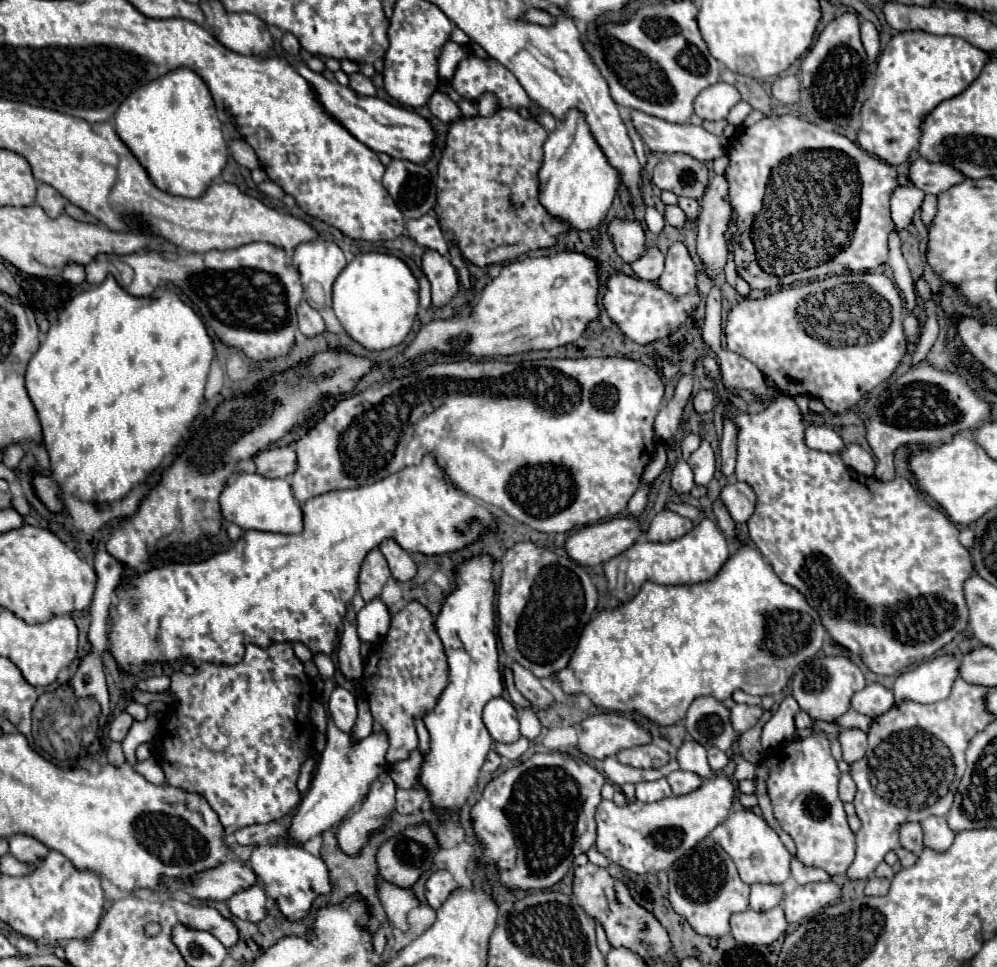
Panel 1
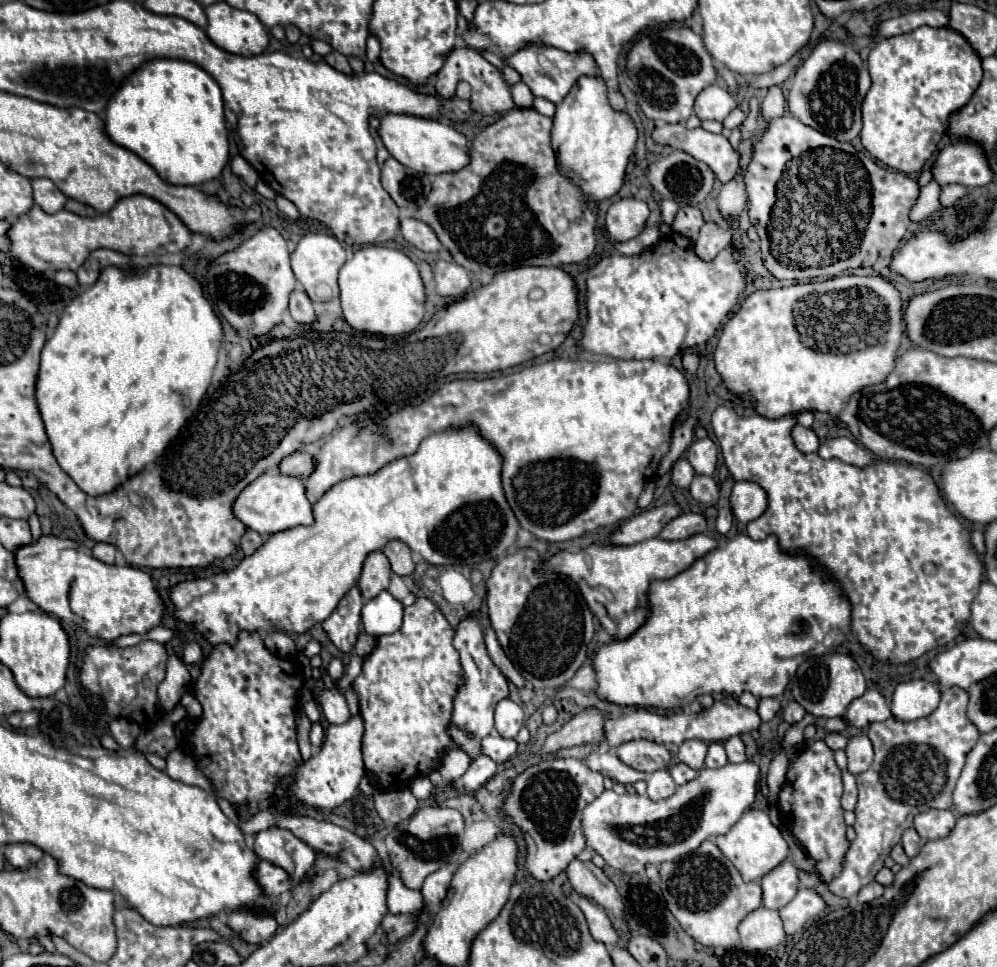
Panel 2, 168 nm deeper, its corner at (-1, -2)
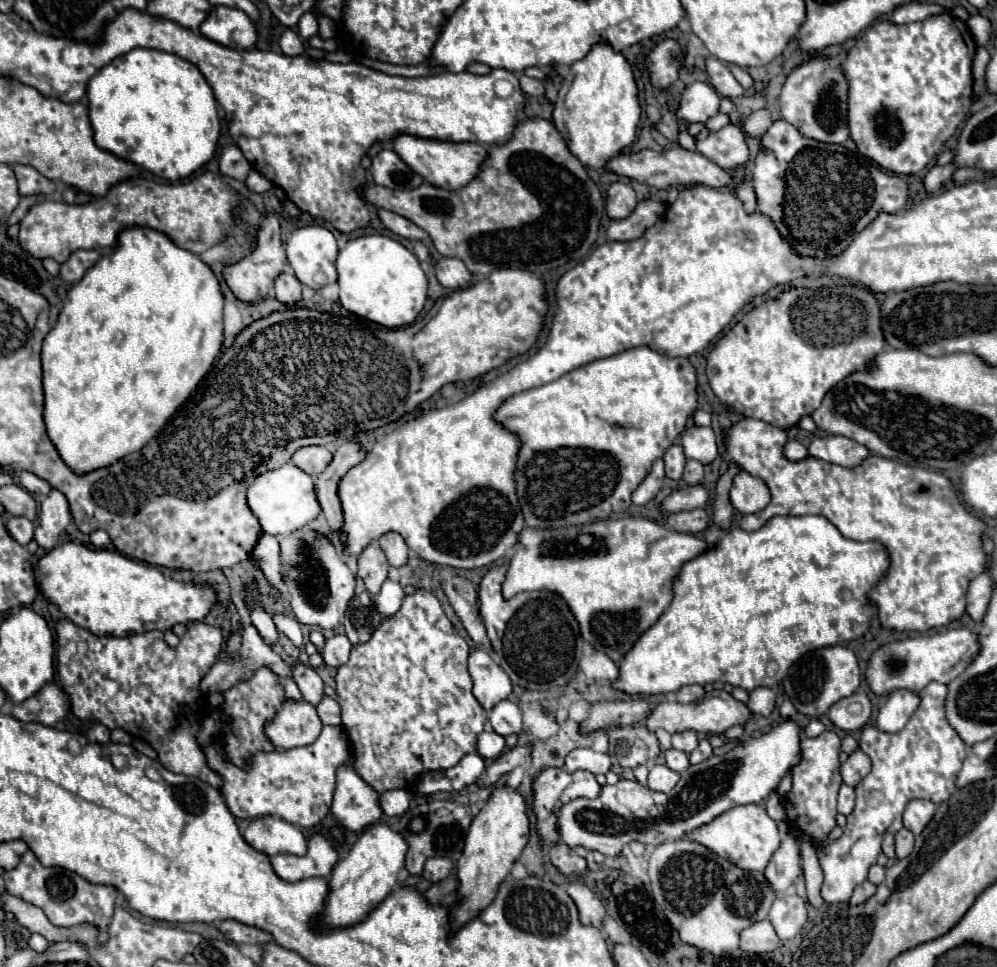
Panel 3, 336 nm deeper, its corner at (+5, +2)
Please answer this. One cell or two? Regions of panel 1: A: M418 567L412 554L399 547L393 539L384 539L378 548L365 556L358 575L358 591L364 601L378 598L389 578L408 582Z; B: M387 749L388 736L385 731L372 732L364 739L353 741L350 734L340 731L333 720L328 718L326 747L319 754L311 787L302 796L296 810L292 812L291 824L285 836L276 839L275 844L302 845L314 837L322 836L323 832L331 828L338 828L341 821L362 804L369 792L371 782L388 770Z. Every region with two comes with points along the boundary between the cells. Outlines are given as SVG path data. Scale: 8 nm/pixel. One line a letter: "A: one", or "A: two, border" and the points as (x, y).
A: two, border (378, 547), (386, 560), (392, 577)
B: one

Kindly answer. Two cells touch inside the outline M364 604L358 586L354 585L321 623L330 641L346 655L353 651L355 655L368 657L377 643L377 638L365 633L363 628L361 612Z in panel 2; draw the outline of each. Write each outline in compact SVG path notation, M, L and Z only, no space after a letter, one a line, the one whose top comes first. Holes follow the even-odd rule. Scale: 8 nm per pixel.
M354 585L340 599L336 609L332 611L321 625L330 641L346 655L353 651L356 638L359 637L359 624L365 600L361 597L359 588Z
M359 624L359 637L356 638L356 643L354 644L353 652L355 655L359 655L360 657L368 657L370 652L373 651L375 645L377 643L377 638L372 637L372 635L368 635L365 633L365 629L363 628L363 624Z

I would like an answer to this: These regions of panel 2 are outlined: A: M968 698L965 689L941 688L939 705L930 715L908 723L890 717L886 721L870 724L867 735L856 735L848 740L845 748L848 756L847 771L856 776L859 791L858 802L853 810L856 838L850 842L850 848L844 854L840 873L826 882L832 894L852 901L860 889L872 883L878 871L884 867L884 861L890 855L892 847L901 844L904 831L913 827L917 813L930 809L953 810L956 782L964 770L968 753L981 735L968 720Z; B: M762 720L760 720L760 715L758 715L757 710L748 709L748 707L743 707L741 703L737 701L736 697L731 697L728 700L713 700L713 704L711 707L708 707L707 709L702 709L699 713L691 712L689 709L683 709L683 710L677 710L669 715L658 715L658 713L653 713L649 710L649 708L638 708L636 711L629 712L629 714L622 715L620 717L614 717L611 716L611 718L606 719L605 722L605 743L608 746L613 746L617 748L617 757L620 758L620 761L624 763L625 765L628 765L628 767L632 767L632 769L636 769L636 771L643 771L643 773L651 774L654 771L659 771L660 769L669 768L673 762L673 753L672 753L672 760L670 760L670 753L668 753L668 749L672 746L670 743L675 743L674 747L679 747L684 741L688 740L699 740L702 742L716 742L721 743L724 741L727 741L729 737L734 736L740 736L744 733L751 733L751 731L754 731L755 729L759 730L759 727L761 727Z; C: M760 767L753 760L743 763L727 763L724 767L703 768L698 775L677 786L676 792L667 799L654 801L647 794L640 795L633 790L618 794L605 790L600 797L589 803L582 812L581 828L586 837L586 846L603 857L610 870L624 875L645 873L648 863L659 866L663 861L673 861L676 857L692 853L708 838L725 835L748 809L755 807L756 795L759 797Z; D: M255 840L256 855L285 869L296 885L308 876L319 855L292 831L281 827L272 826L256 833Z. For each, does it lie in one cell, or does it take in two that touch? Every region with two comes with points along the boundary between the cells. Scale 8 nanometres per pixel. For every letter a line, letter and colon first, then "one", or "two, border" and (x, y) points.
A: two, border (867, 735), (873, 750), (872, 761), (865, 770), (856, 776)
B: two, border (668, 745), (647, 738), (636, 738), (623, 742), (617, 748)
C: one
D: one

